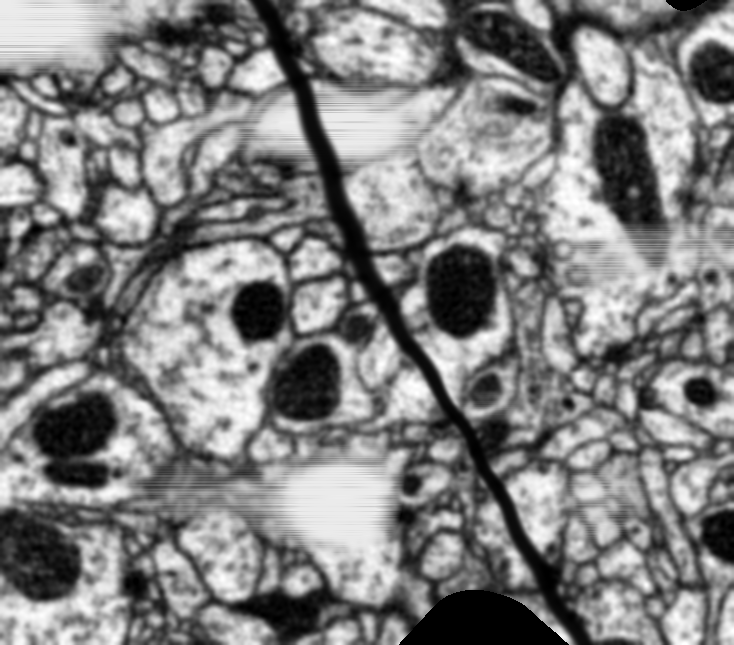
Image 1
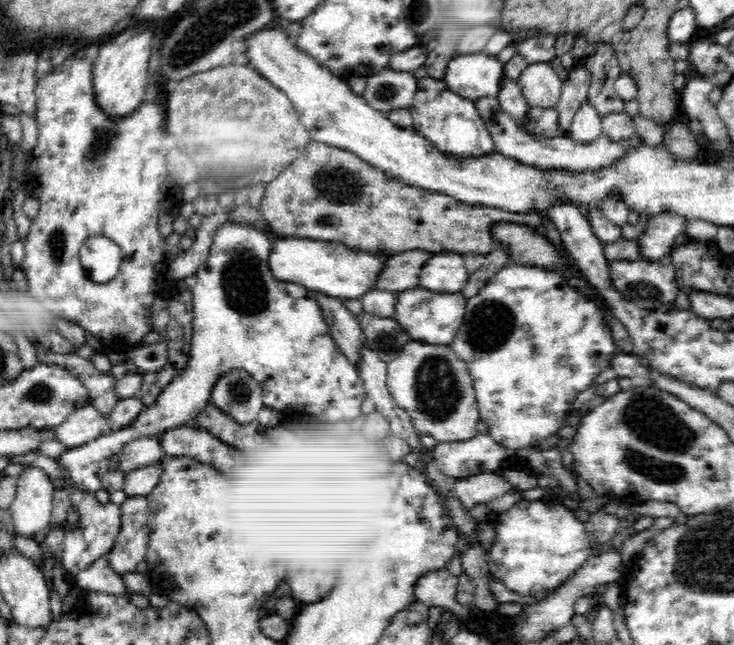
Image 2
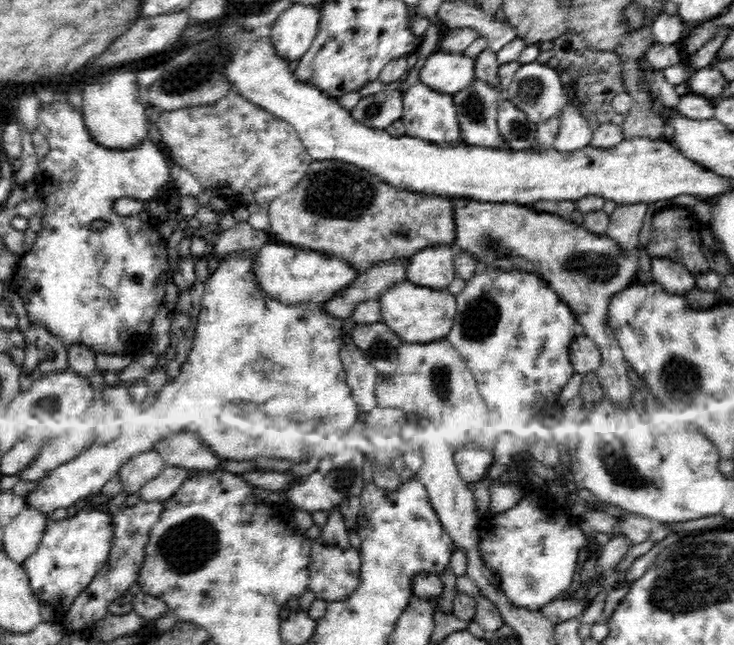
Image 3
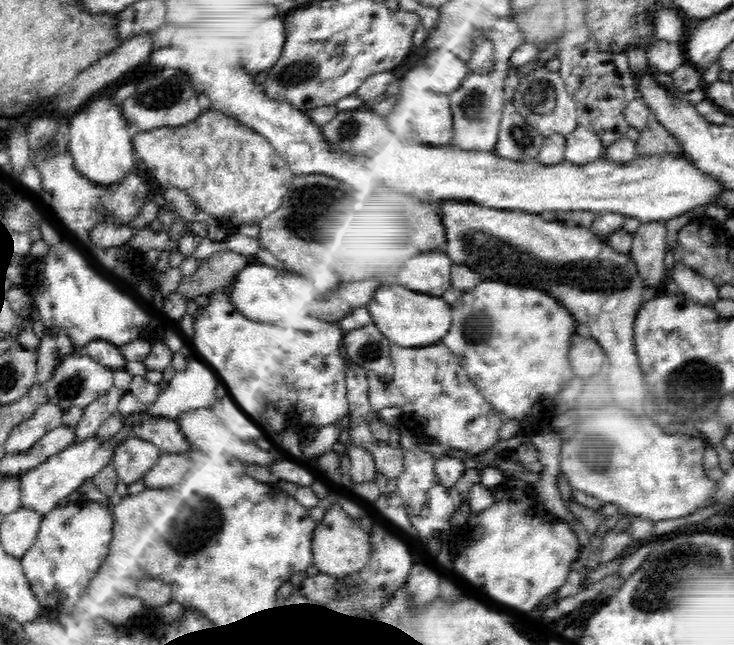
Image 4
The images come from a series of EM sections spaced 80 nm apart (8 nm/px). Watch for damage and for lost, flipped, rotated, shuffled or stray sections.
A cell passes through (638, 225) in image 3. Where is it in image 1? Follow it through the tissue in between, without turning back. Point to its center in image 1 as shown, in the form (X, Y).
(61, 148)

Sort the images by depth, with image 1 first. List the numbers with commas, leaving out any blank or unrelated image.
1, 2, 3, 4

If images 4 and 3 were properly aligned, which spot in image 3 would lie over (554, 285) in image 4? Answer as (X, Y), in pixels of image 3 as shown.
(543, 277)

